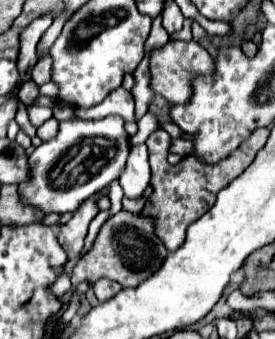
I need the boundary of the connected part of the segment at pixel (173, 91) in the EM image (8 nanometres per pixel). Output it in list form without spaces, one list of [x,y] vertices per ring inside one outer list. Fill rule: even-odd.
[[[169,40],[165,46],[151,50],[149,56],[149,72],[151,72],[151,90],[155,94],[161,94],[171,104],[185,104],[191,98],[191,80],[193,74],[199,72],[213,72],[213,58],[207,54],[205,48],[201,48],[195,40],[181,42],[181,40]]]

